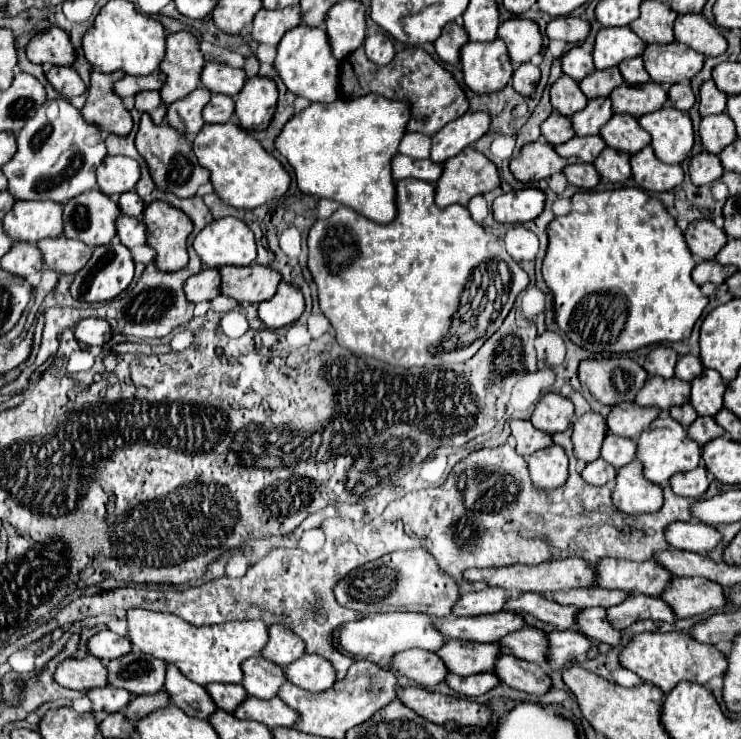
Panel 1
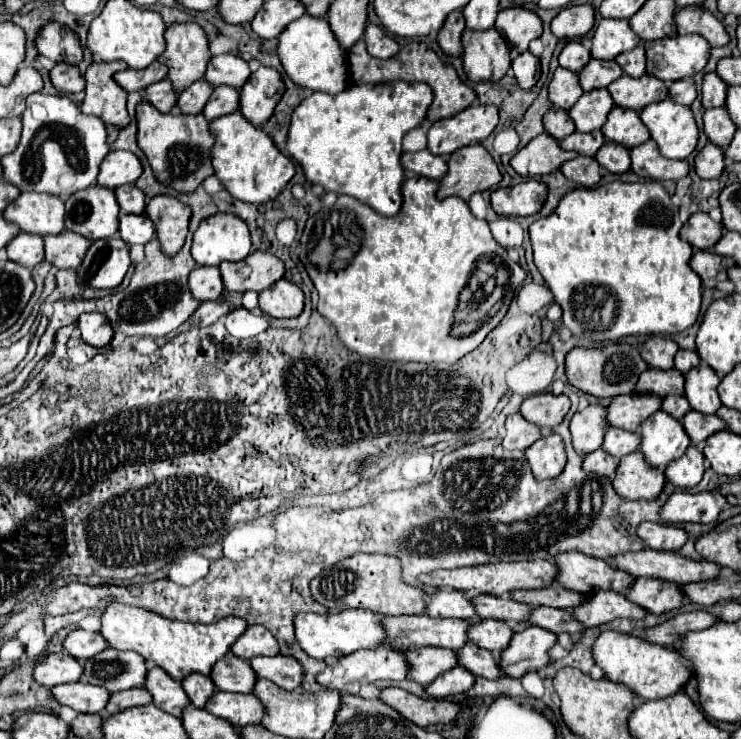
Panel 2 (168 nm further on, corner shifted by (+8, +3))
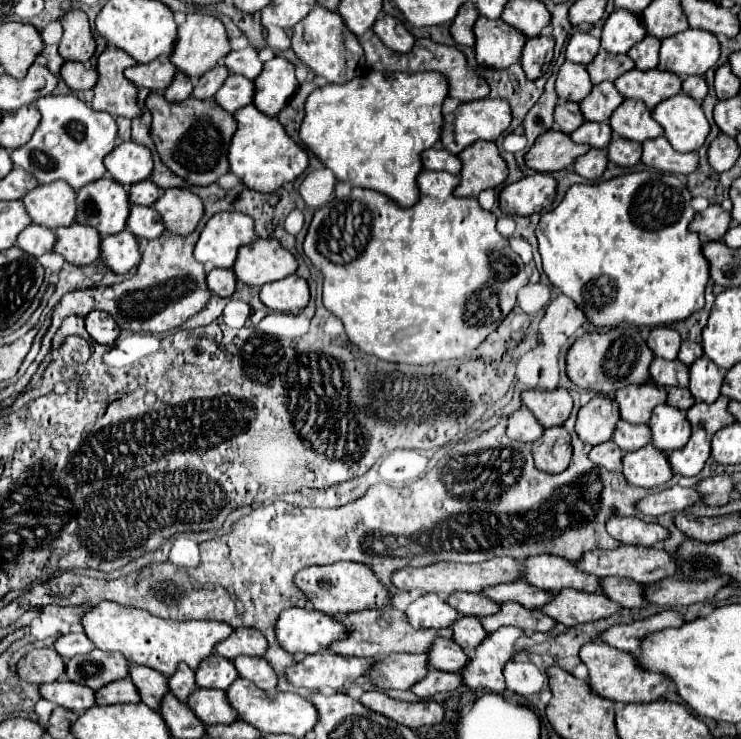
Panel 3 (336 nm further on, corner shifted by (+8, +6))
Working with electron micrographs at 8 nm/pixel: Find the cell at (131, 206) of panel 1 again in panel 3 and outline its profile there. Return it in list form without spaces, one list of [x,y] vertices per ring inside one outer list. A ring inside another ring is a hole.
[[[150,179],[134,183],[130,187],[130,203],[134,205],[154,205],[158,195],[160,195],[160,189]]]

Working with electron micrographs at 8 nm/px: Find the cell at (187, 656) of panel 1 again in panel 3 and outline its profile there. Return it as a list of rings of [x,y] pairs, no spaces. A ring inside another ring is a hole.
[[[102,601],[90,611],[86,611],[80,619],[84,633],[90,641],[102,651],[118,651],[130,663],[144,665],[150,669],[160,671],[162,675],[170,677],[176,673],[178,663],[186,661],[190,669],[196,669],[198,663],[212,655],[214,645],[224,641],[234,629],[230,625],[218,621],[172,621],[154,617],[142,609],[124,607],[112,601]],[[160,661],[160,663],[156,663]]]

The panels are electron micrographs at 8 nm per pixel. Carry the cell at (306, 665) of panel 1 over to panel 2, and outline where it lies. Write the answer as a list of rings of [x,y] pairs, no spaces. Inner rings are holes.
[[[256,656],[250,660],[254,672],[258,678],[266,678],[272,680],[274,684],[278,684],[282,690],[296,690],[302,686],[304,680],[304,668],[302,664],[298,664],[298,660],[290,658],[290,656]]]

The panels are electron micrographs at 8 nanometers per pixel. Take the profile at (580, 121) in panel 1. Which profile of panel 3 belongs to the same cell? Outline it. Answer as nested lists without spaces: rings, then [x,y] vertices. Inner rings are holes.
[[[604,81],[594,85],[592,93],[580,103],[582,115],[586,121],[608,121],[610,115],[622,105],[624,97],[618,93],[614,83]]]

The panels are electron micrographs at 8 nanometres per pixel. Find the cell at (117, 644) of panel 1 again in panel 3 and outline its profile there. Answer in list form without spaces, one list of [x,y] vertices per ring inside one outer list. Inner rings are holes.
[[[68,633],[54,641],[54,649],[64,659],[70,659],[80,653],[90,653],[94,649],[94,643],[84,633]]]

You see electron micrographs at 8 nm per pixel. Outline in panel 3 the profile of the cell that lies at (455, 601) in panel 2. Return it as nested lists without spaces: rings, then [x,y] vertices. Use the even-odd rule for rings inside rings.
[[[436,593],[420,595],[404,613],[414,629],[444,629],[458,619],[458,613]]]

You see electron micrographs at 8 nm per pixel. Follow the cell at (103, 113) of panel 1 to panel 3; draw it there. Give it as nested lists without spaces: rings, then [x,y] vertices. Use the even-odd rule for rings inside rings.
[[[108,47],[98,57],[100,81],[94,87],[92,107],[96,111],[106,111],[114,117],[122,115],[128,119],[140,117],[138,107],[138,87],[124,77],[124,69],[132,67],[136,61],[118,47]]]

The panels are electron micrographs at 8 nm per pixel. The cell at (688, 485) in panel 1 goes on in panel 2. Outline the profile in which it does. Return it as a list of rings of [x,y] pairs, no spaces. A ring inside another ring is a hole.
[[[690,446],[682,458],[670,462],[664,470],[666,480],[678,488],[694,488],[702,480],[702,474],[704,454],[696,446]]]

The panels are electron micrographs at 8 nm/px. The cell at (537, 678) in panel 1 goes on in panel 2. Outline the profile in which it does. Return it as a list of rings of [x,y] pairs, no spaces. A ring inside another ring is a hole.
[[[470,642],[462,650],[458,650],[458,662],[476,676],[484,676],[492,680],[502,678],[502,672],[498,672],[498,660],[492,656],[492,652],[474,648],[474,644]]]

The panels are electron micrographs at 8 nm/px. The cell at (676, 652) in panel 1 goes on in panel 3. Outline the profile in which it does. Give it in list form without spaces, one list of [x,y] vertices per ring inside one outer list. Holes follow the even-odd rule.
[[[604,641],[586,643],[580,649],[580,659],[588,667],[588,685],[598,697],[618,703],[650,703],[662,697],[666,691],[666,677],[660,673],[646,673],[640,669],[630,653],[622,653]]]

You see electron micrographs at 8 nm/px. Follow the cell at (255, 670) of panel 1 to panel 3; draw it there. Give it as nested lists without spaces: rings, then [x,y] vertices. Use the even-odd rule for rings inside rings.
[[[218,655],[206,657],[196,669],[198,687],[214,687],[214,689],[226,691],[234,683],[234,679],[238,679],[238,673],[236,673],[232,661],[218,657]]]

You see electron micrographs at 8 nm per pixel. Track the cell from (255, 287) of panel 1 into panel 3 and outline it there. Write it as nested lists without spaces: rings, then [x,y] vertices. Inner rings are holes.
[[[256,239],[240,249],[234,273],[238,281],[260,287],[296,273],[296,267],[294,255],[284,249],[278,239]]]

